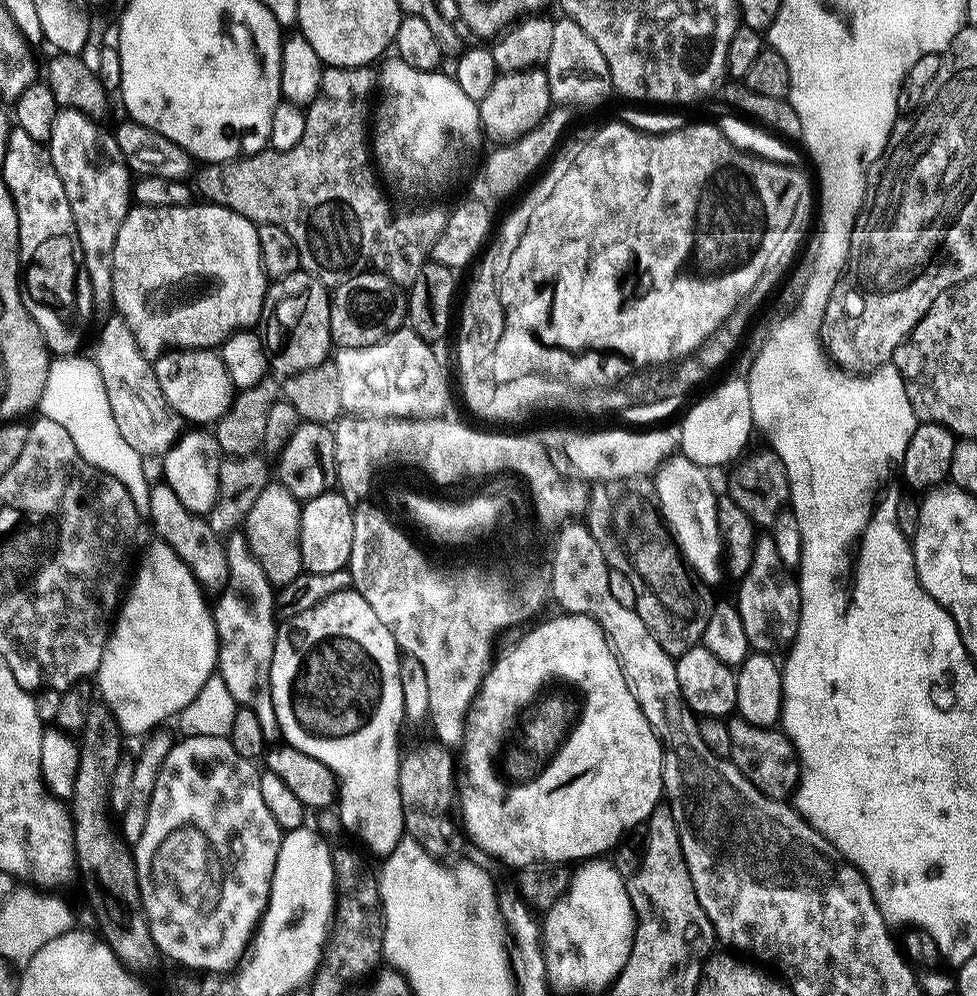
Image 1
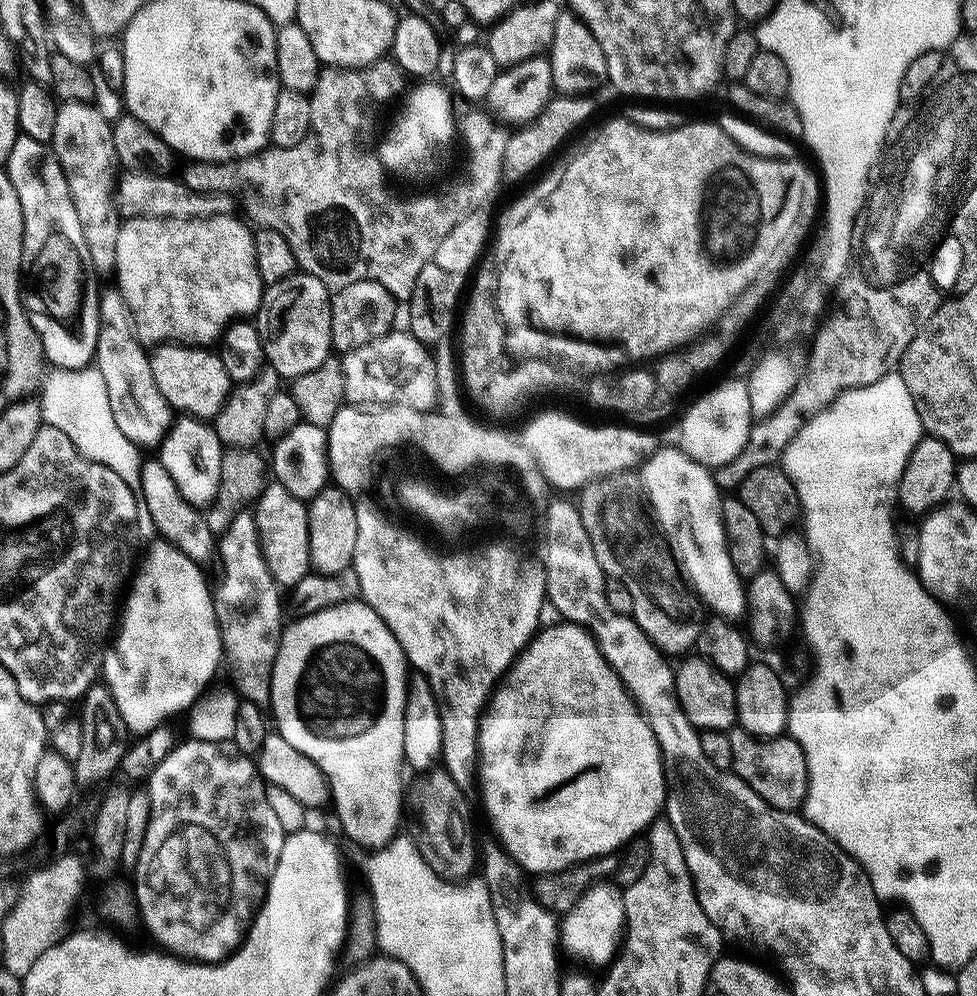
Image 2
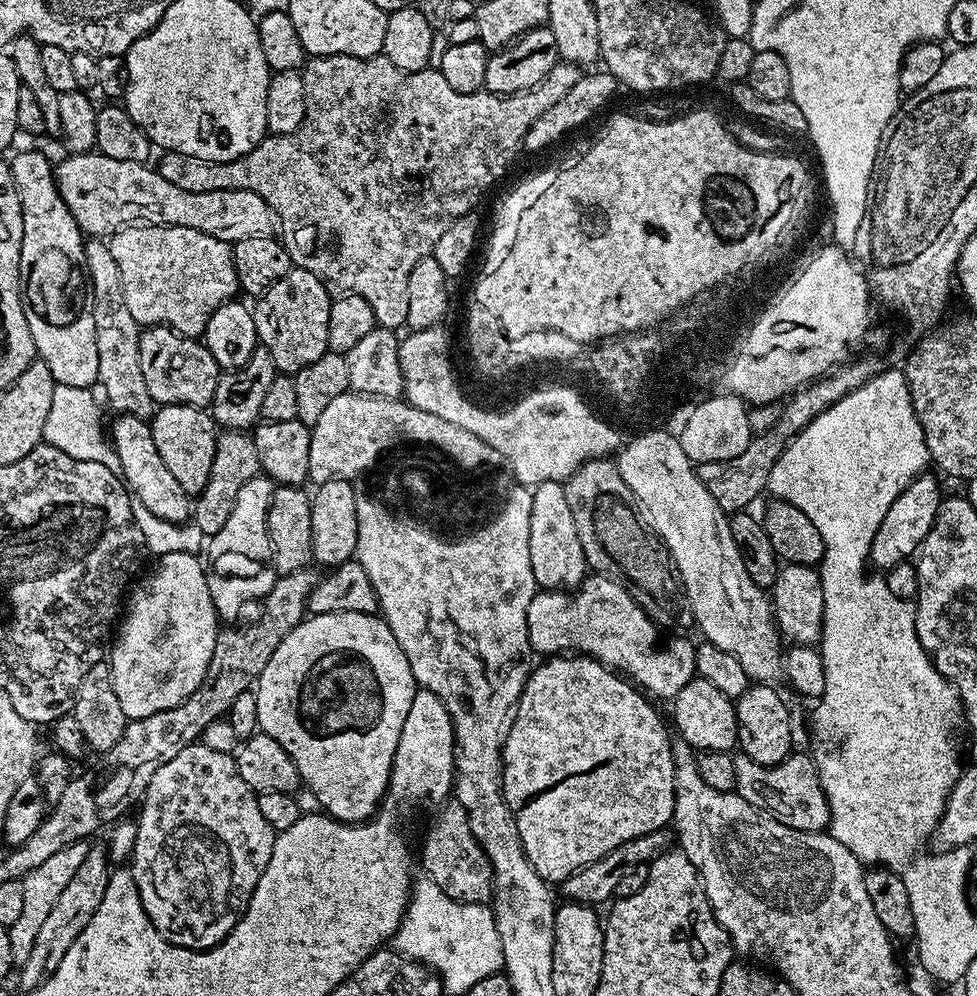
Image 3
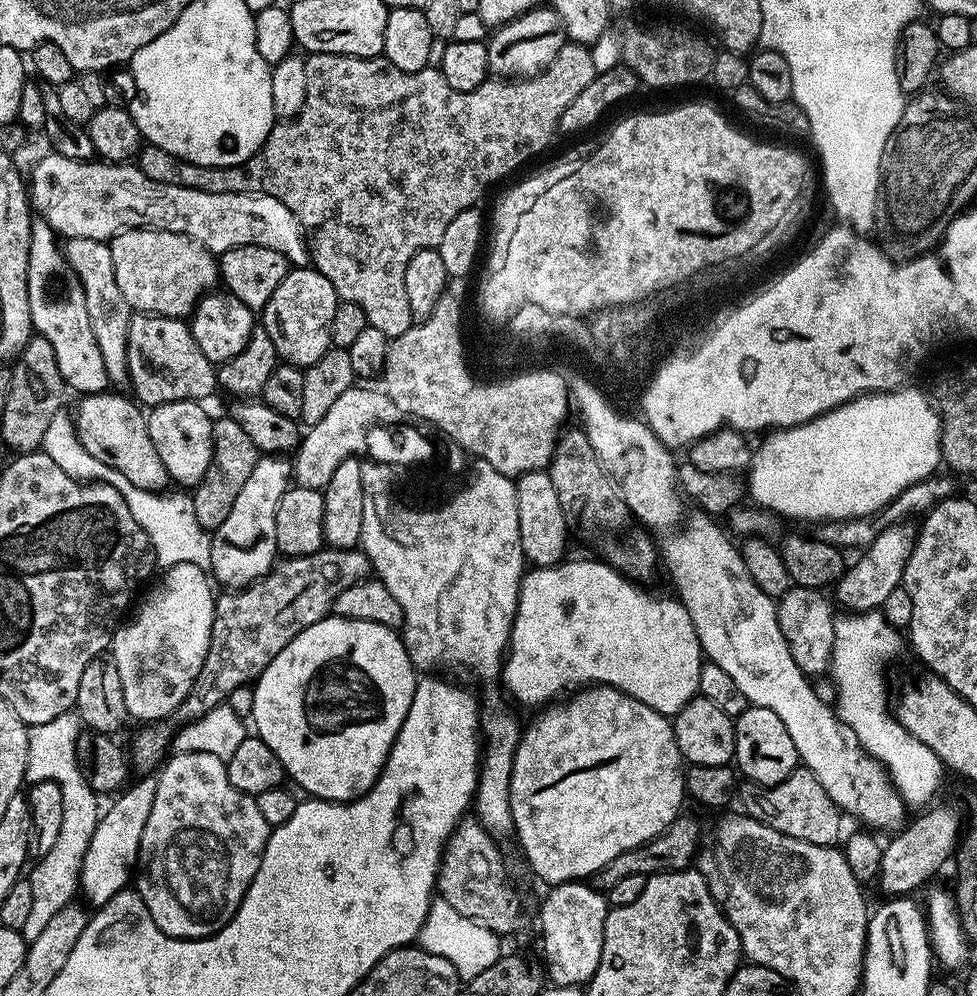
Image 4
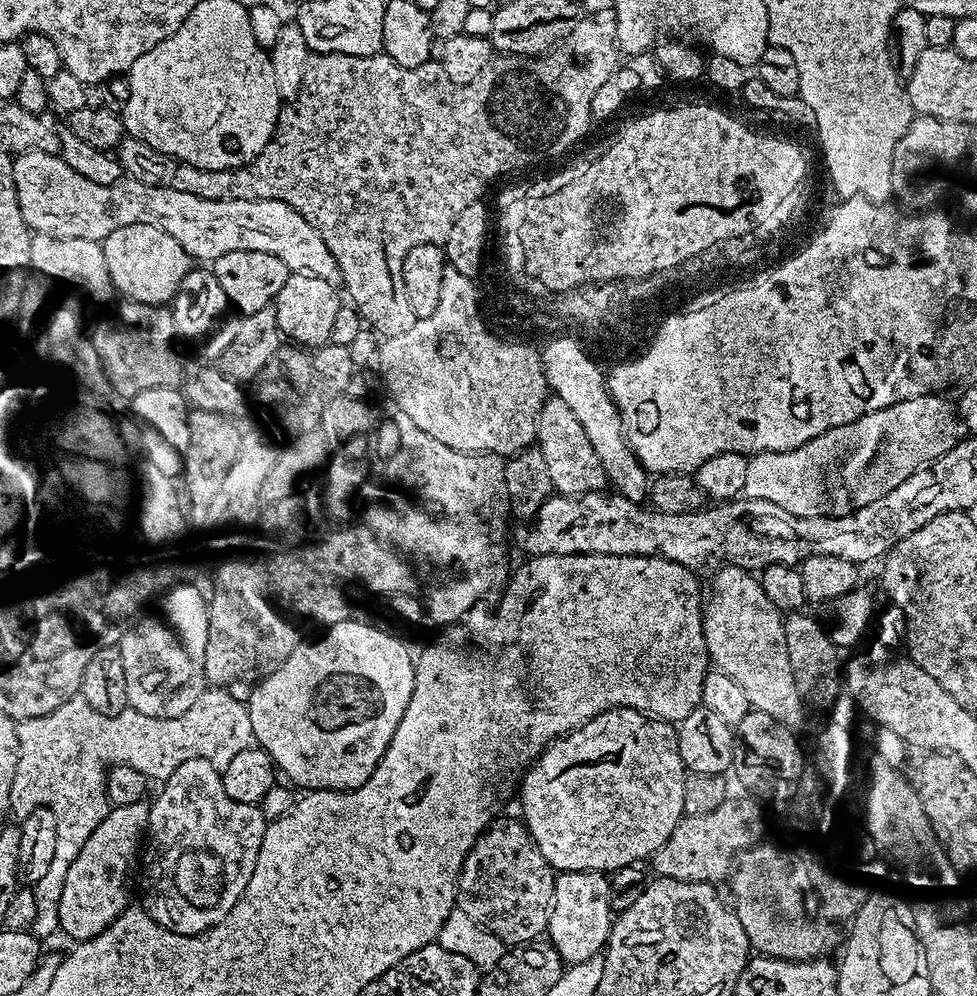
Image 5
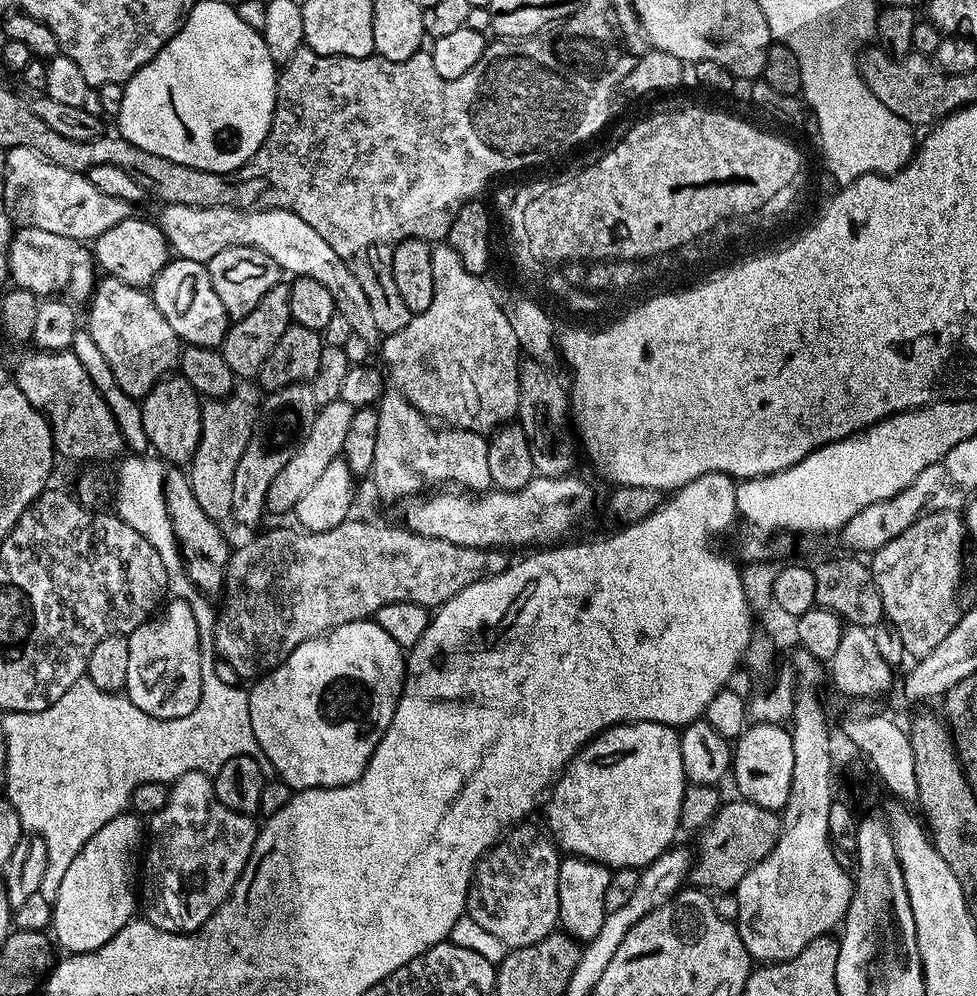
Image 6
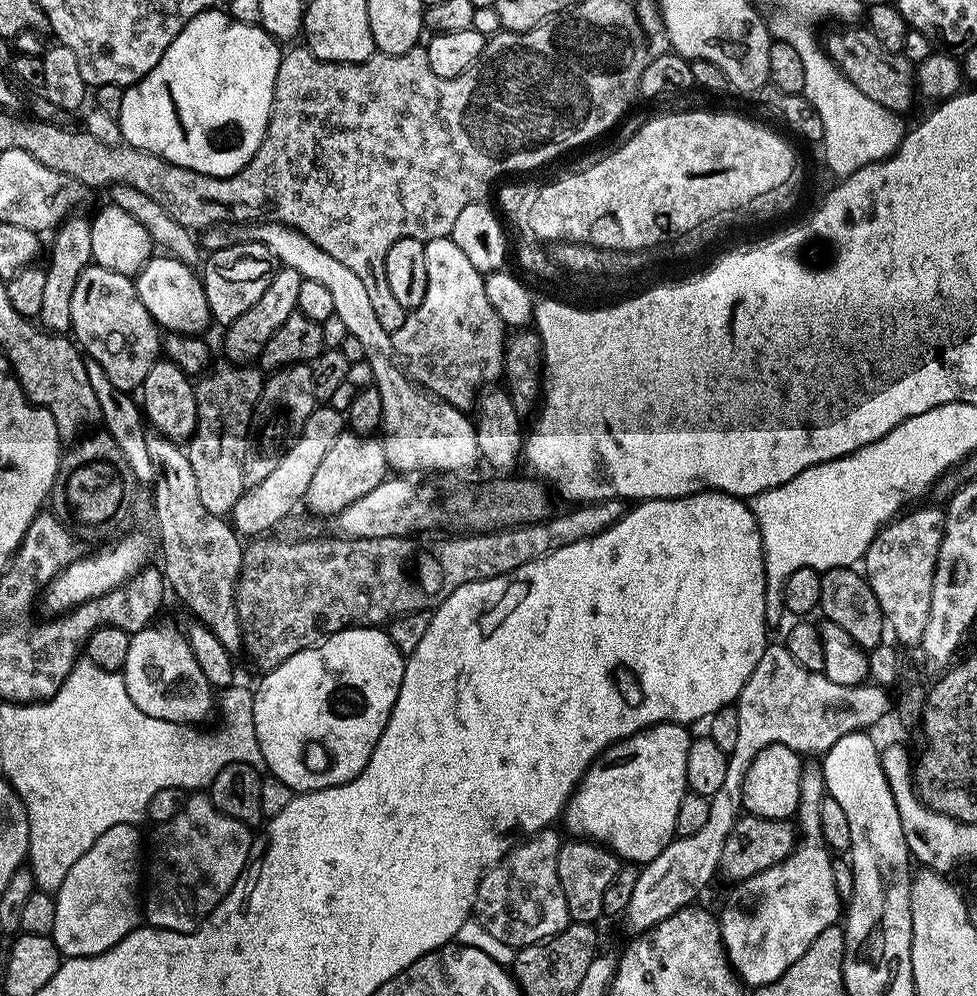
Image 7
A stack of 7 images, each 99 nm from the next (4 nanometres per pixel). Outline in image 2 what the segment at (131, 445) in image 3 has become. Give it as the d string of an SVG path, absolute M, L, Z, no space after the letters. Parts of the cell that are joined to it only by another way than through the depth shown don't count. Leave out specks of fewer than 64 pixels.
M158 458L145 459L141 463L138 490L141 501L161 539L170 542L199 564L205 563L204 560L208 559L211 554L213 557L216 548L215 533L206 526L203 513L182 498L177 486L174 485L174 480L170 478L170 474L166 473L166 468L162 466Z

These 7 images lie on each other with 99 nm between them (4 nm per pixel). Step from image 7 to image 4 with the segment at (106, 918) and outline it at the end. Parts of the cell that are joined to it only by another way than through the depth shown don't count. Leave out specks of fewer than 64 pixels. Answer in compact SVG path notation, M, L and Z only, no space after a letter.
M144 774L139 779L137 784L129 783L115 797L117 800L108 809L103 809L100 819L96 822L94 838L90 838L90 846L86 846L78 892L81 897L84 895L92 906L110 902L110 898L125 891L133 879L140 854L142 830L146 830L146 818L150 818L150 806L154 806L156 789L155 775Z

